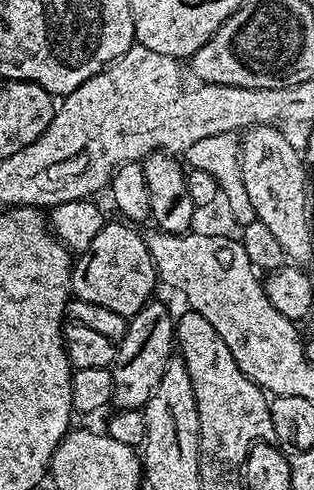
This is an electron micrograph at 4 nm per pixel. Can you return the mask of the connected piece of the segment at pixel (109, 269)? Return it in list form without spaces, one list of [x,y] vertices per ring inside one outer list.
[[[108,222],[106,225],[102,227],[100,230],[100,234],[96,234],[96,238],[92,238],[92,246],[88,246],[88,250],[84,250],[80,253],[80,255],[73,261],[72,264],[72,275],[70,277],[70,286],[73,292],[73,295],[77,297],[77,299],[83,300],[84,302],[92,302],[96,306],[104,306],[104,310],[112,310],[116,314],[120,314],[124,317],[132,317],[138,313],[138,311],[148,303],[155,295],[154,287],[159,287],[160,277],[158,271],[156,270],[156,266],[152,262],[152,254],[148,250],[148,246],[146,245],[146,237],[140,231],[137,232],[137,227],[131,226],[126,222],[117,222],[118,224],[114,224],[114,222]]]

